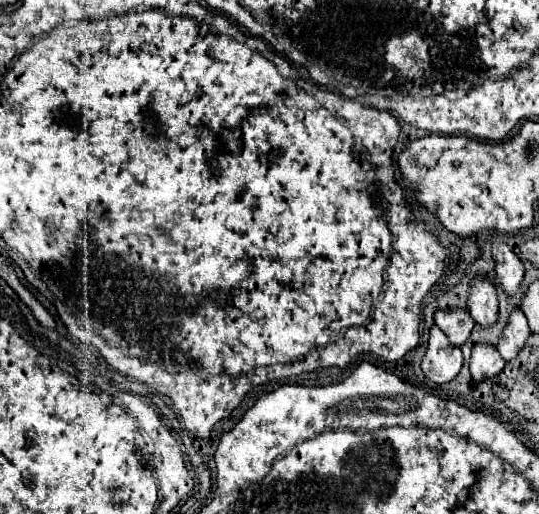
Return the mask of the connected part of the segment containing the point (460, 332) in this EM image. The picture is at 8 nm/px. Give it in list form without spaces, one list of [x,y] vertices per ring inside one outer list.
[[[461,307],[437,309],[435,311],[435,323],[449,337],[449,341],[455,343],[457,347],[461,347],[467,341],[469,333],[471,333],[471,329],[475,325],[475,321],[471,319],[469,311],[461,309]]]

